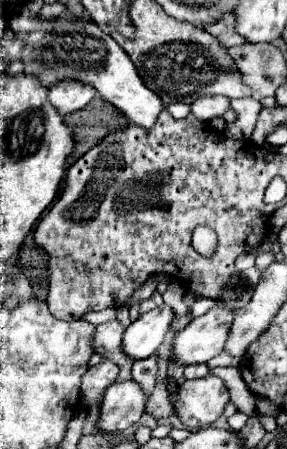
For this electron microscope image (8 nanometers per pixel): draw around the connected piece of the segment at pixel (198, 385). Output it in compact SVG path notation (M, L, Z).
M208 374L206 378L186 380L180 384L174 412L186 428L200 430L214 424L222 416L228 402L230 392L226 382L214 374Z

